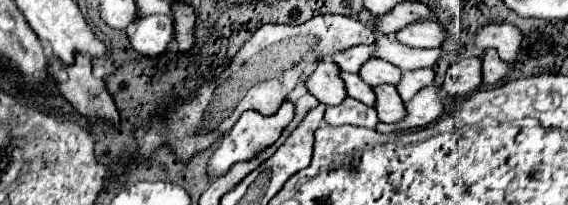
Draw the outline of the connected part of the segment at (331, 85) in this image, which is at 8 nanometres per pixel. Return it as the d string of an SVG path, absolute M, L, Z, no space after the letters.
M320 61L316 71L306 79L306 87L326 105L338 105L346 99L346 85L340 77L340 67L334 61Z

